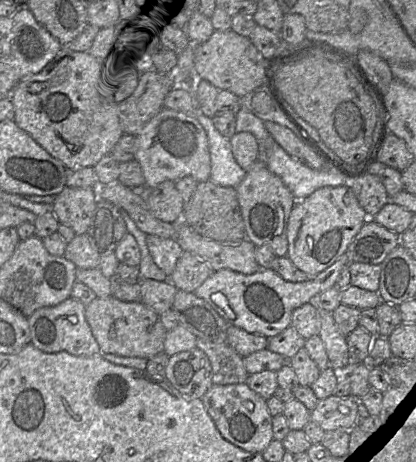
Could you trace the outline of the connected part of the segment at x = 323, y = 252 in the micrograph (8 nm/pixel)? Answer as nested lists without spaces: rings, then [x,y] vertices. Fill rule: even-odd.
[[[349,185],[322,187],[308,197],[297,200],[287,225],[287,257],[309,277],[331,266],[344,253],[369,219]]]

